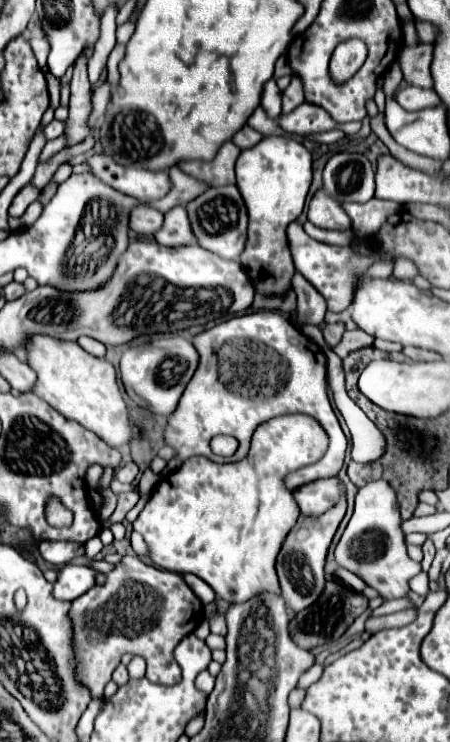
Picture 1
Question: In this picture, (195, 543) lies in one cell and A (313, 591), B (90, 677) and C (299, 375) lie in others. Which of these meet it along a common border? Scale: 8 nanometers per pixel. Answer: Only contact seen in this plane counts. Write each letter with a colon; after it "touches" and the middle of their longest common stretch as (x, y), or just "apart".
A: touches (278, 553)
B: touches (162, 568)
C: touches (250, 443)

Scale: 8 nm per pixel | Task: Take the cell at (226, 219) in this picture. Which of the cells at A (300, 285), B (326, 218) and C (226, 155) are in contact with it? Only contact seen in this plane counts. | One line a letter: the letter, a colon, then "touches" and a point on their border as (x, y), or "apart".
A: apart
B: apart
C: touches (223, 184)

